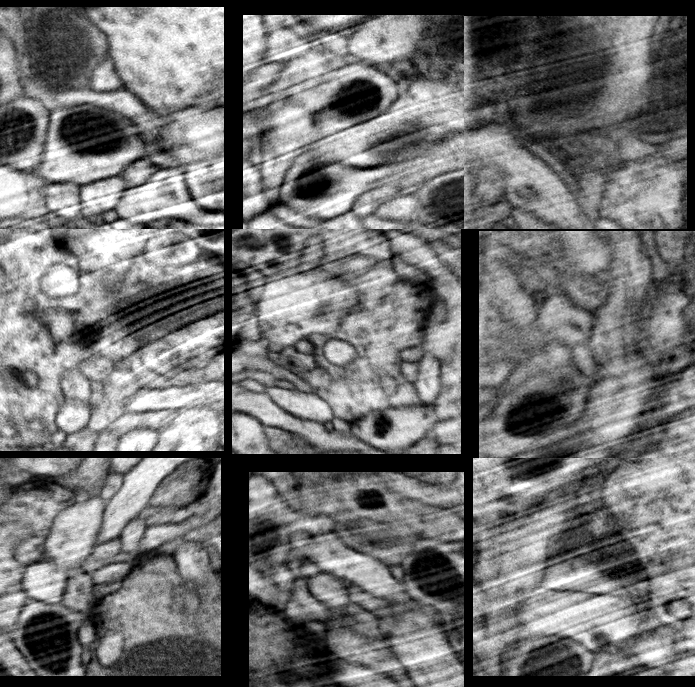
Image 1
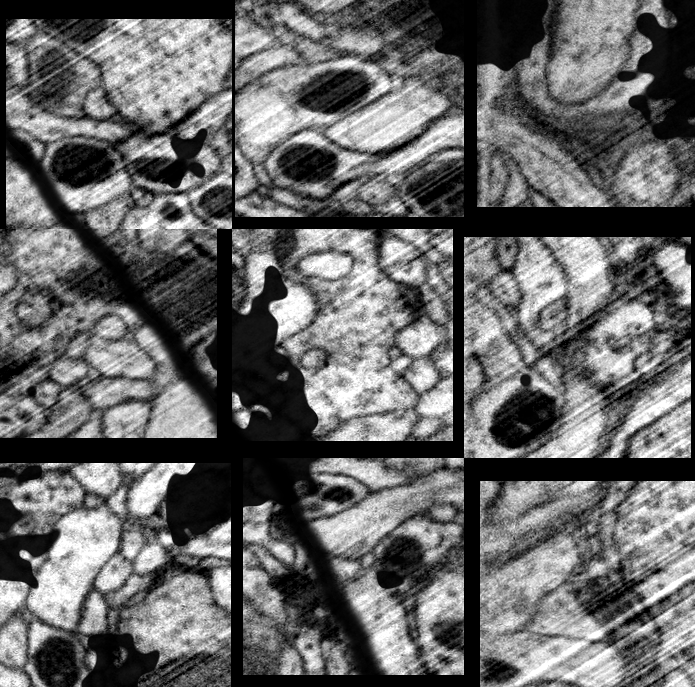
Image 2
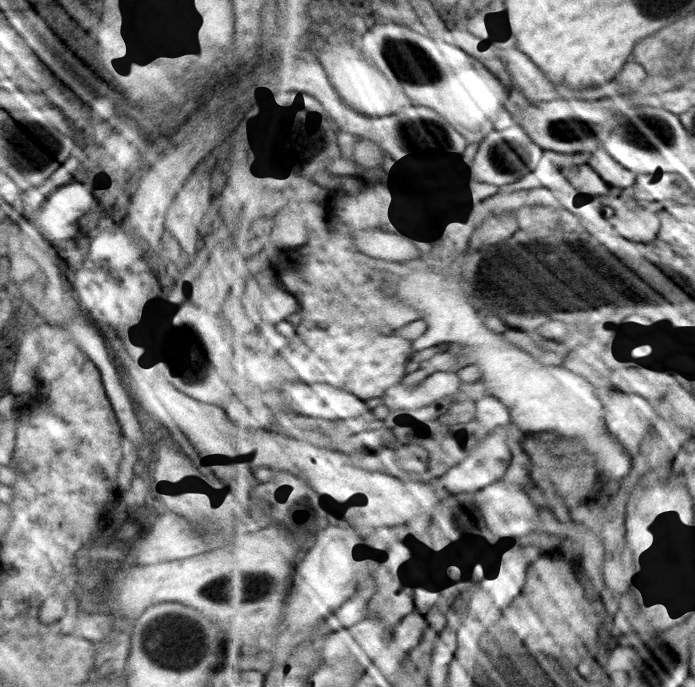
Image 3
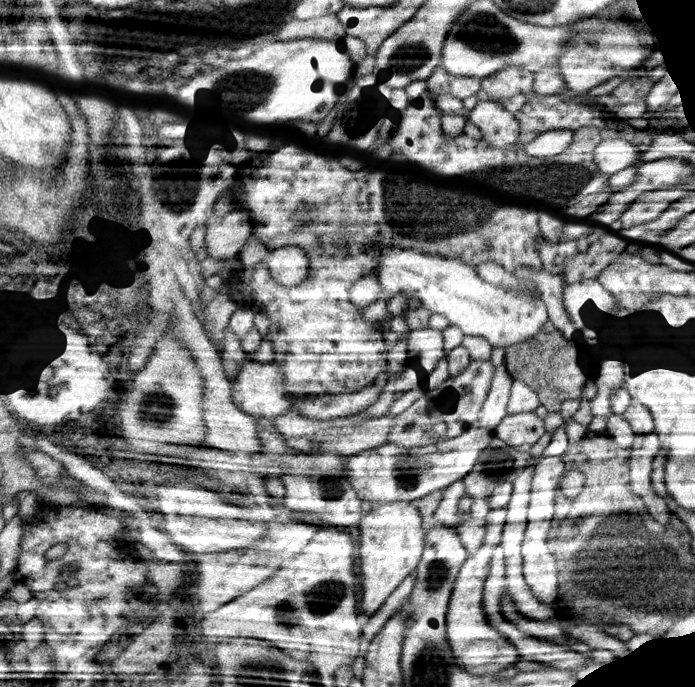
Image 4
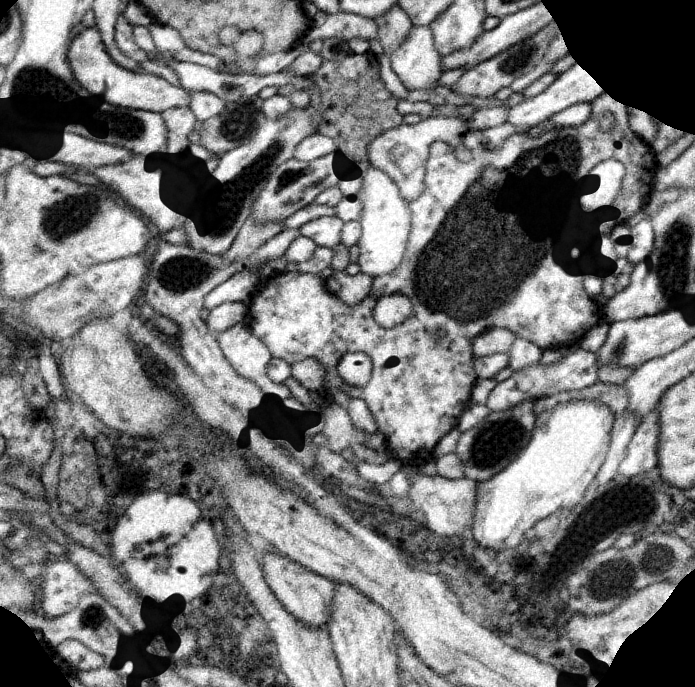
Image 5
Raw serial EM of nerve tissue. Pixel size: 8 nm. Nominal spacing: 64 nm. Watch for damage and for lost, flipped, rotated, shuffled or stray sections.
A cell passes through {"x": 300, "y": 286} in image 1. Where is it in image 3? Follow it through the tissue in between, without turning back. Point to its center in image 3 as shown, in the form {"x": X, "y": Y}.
{"x": 549, "y": 398}

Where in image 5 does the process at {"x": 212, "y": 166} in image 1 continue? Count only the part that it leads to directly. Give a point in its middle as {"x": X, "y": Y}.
{"x": 579, "y": 367}

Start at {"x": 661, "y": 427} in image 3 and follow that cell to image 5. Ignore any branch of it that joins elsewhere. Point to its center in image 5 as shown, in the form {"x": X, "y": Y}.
{"x": 395, "y": 24}

